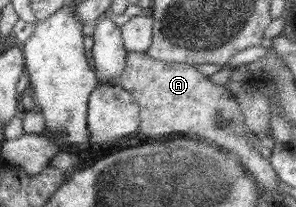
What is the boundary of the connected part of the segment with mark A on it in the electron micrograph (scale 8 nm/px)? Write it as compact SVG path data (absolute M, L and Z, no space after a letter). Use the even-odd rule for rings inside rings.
M127 53L127 67L112 85L127 91L139 105L140 123L137 133L148 137L184 133L186 137L207 139L216 146L232 152L248 171L255 175L256 182L265 190L278 191L279 182L271 163L248 142L245 136L245 115L225 84L215 84L194 64L173 63L155 60L146 53Z

